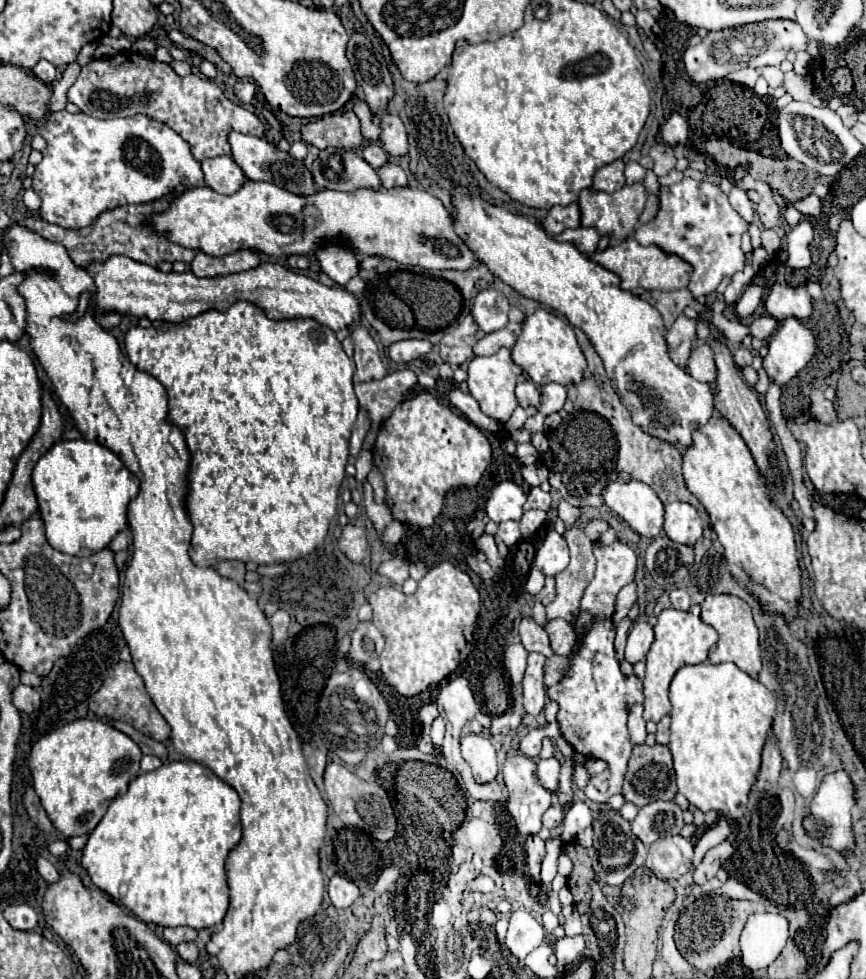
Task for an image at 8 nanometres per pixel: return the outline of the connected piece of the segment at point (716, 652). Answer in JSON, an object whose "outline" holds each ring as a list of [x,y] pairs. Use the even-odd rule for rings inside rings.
{"outline":[[[707,595],[701,603],[701,619],[719,633],[715,649],[709,653],[711,663],[735,663],[741,671],[757,677],[761,671],[761,647],[757,641],[757,627],[753,623],[751,607],[735,595]]]}

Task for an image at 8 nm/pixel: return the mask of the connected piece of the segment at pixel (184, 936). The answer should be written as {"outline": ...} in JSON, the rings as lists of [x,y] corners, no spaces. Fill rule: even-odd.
{"outline":[[[173,927],[173,929],[163,929],[163,939],[167,943],[171,943],[173,947],[177,947],[183,941],[195,941],[197,939],[197,931],[191,927]]]}

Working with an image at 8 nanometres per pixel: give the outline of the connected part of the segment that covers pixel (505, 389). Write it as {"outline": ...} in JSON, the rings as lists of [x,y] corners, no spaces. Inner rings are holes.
{"outline":[[[505,347],[489,357],[473,357],[469,361],[469,377],[467,377],[469,393],[479,401],[481,411],[499,423],[507,423],[513,409],[517,407],[515,387],[520,375],[514,373],[514,364],[513,359],[511,359],[511,351]]]}

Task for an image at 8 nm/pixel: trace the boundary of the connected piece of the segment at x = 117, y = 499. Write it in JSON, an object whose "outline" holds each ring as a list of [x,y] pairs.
{"outline":[[[61,439],[37,461],[33,469],[33,487],[47,529],[49,545],[67,555],[91,557],[109,547],[113,537],[123,529],[127,529],[127,505],[139,493],[139,479],[107,447],[87,439],[75,439],[75,441]]]}

